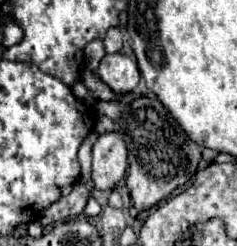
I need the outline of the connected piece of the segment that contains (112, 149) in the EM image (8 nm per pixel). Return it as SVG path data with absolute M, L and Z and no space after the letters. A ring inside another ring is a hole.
M104 132L92 148L92 182L98 190L112 190L126 174L128 150L120 132Z

